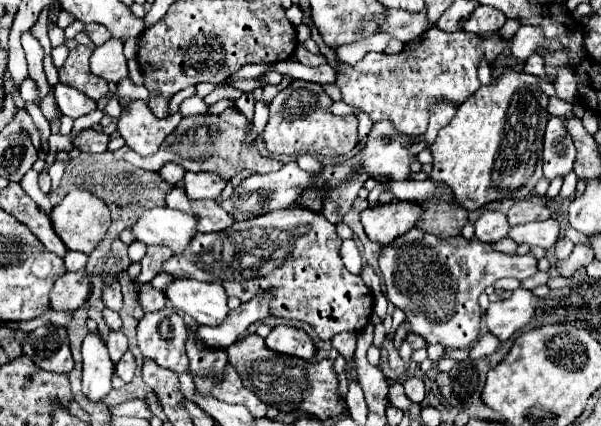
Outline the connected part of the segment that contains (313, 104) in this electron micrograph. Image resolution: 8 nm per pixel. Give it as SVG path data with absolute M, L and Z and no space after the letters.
M293 80L281 90L269 104L269 122L263 132L263 144L269 154L293 156L293 154L323 154L323 156L345 156L357 146L357 116L335 116L329 106L333 100L325 94L319 84Z

